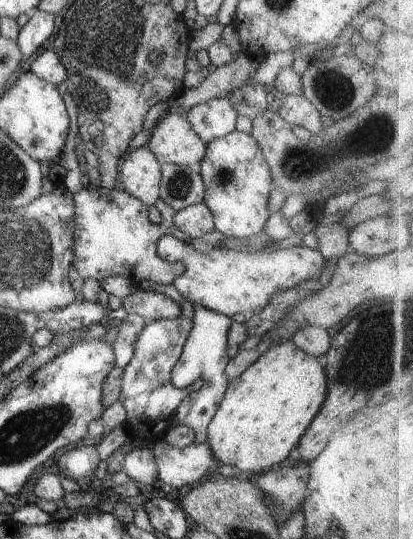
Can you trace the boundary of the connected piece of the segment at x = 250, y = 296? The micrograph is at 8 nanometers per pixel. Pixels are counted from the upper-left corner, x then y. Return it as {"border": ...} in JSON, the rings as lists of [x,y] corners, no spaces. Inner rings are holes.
{"border":[[[295,245],[287,249],[261,249],[251,252],[237,249],[213,249],[209,253],[185,250],[185,272],[172,284],[193,304],[206,306],[225,316],[245,319],[262,311],[276,292],[287,289],[306,289],[308,283],[324,274],[326,258],[317,248]]]}

